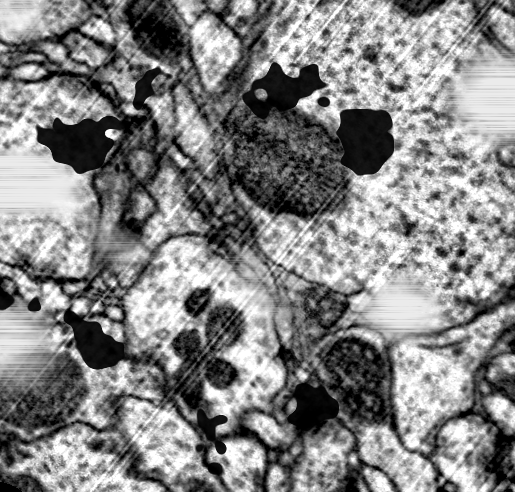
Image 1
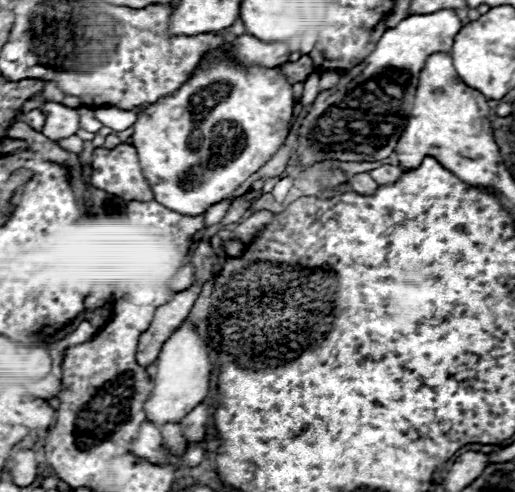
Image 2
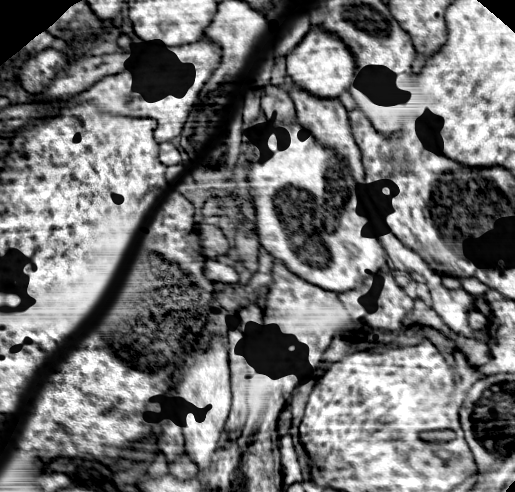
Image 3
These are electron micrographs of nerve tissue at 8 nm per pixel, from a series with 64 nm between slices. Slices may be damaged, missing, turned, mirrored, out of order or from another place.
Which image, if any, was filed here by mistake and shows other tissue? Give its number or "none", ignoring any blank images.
none

